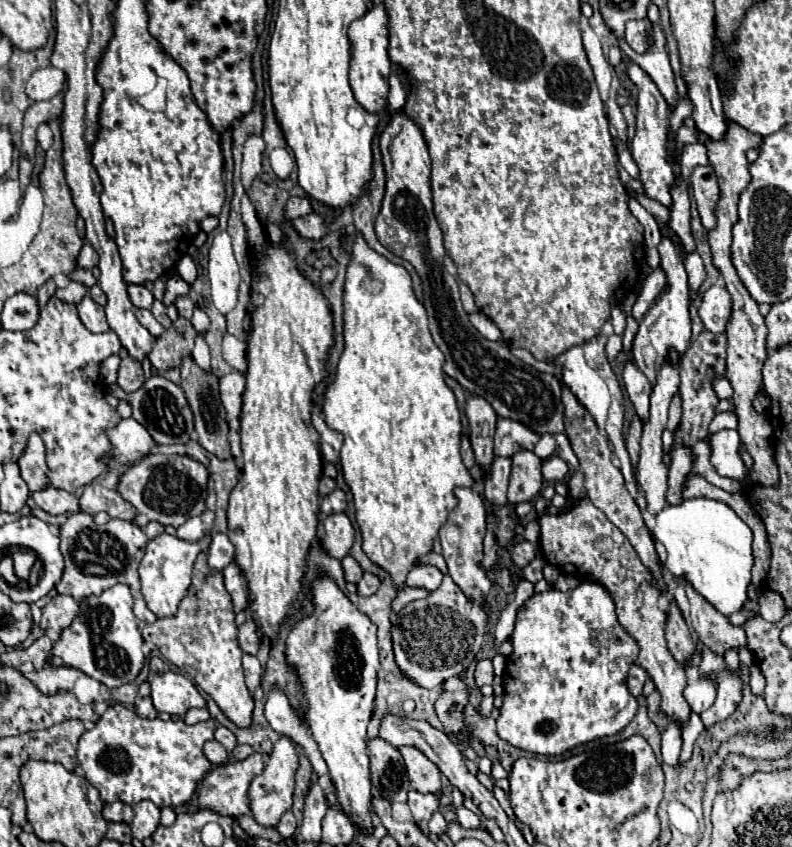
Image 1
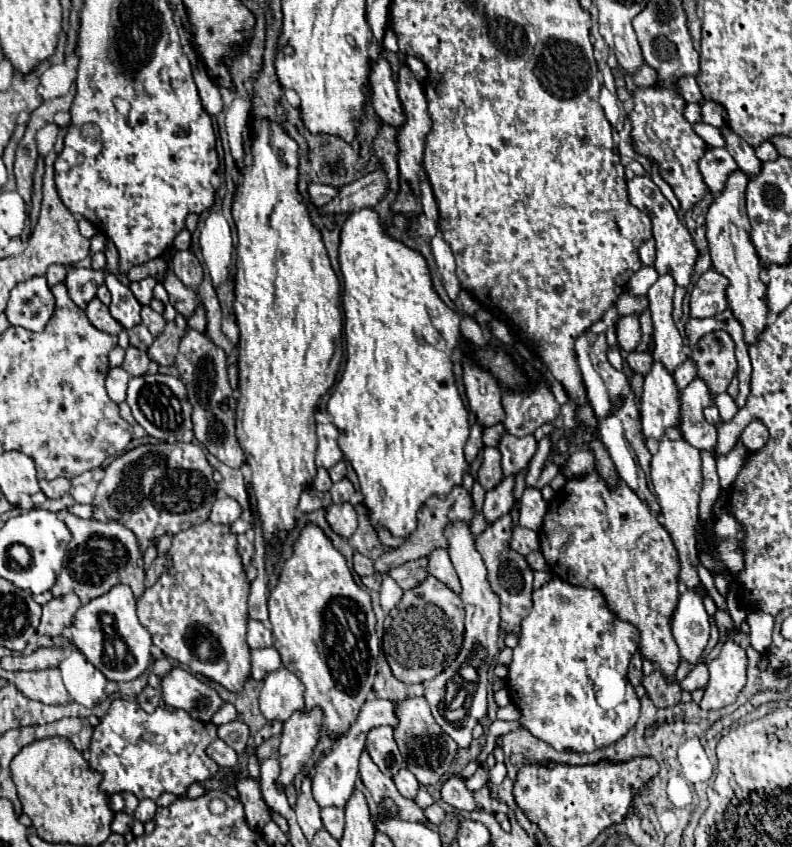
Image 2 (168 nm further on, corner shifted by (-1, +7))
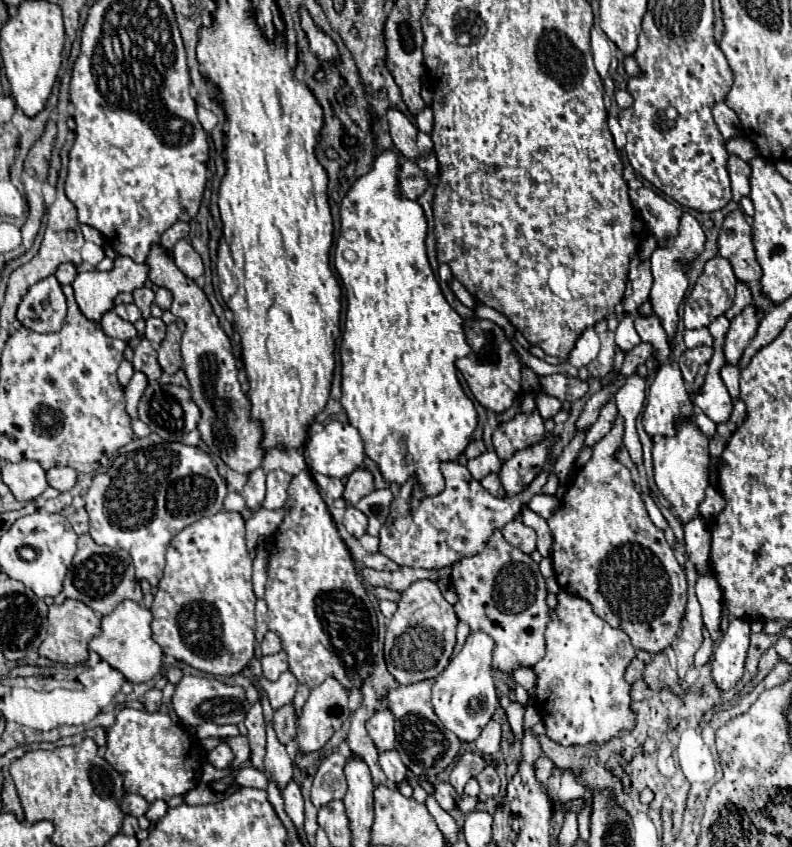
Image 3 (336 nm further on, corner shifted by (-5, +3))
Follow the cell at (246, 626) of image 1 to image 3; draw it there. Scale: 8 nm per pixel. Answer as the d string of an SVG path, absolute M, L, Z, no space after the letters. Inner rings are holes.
M268 631L264 635L264 641L262 641L262 655L272 655L272 653L278 653L282 647L280 647L280 639L276 633Z

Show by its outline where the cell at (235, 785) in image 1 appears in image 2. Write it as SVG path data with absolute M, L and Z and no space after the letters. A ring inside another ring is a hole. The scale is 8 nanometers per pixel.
M272 735L270 739L266 739L266 741L256 749L260 761L262 761L262 759L268 759L268 757L274 757L274 755L278 753L278 745L280 745L280 735Z

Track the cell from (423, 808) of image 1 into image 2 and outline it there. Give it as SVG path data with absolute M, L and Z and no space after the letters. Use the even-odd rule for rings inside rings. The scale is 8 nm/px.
M400 769L392 779L394 779L396 789L398 789L404 797L408 797L408 799L414 799L414 797L416 797L418 781L416 781L416 777L414 777L408 769Z

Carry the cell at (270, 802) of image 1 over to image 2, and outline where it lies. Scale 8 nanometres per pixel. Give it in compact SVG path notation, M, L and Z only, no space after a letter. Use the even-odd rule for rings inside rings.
M314 707L292 713L292 717L284 721L282 741L278 749L278 761L282 767L278 783L284 787L292 783L296 773L300 773L304 763L312 757L312 751L322 737L322 719L322 709Z

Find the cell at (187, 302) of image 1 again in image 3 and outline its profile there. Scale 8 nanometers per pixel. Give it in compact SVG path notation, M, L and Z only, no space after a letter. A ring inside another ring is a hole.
M154 247L146 263L150 265L148 279L154 285L166 287L172 293L172 313L186 323L186 331L182 335L182 369L190 381L192 401L202 413L198 423L202 441L232 471L248 475L260 467L264 457L258 447L262 439L262 429L256 421L250 421L250 401L238 383L238 369L232 355L230 339L218 325L218 317L214 315L204 291L174 265L174 261L166 255L164 247Z

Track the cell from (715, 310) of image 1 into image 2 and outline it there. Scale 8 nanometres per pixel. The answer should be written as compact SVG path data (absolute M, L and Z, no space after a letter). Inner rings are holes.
M716 269L706 271L696 283L690 293L690 317L714 317L722 313L726 305L726 277Z

